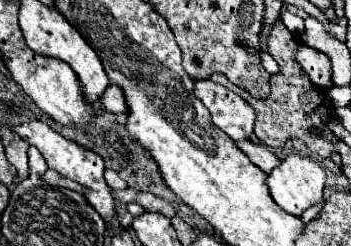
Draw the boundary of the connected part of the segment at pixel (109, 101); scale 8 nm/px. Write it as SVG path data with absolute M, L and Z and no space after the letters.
M111 84L105 94L99 100L99 108L107 110L107 112L127 112L127 102L123 96L123 90L117 84Z

